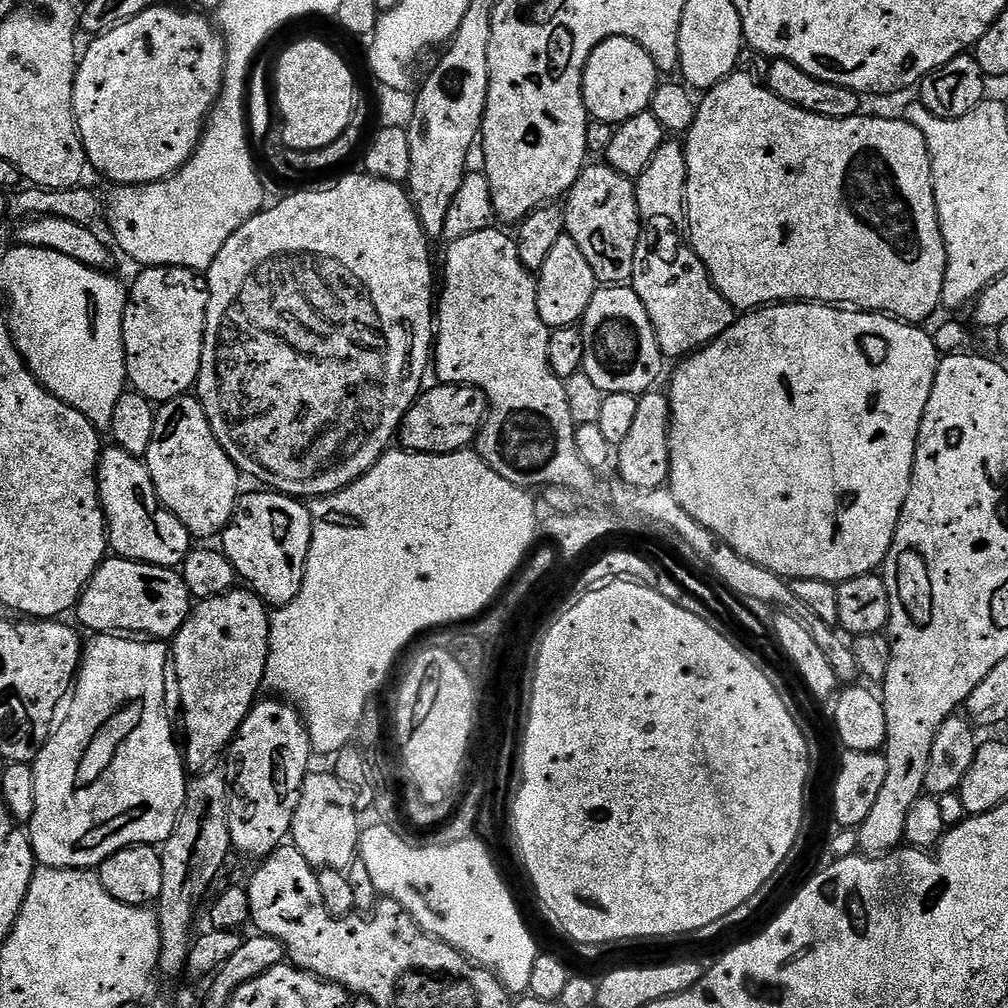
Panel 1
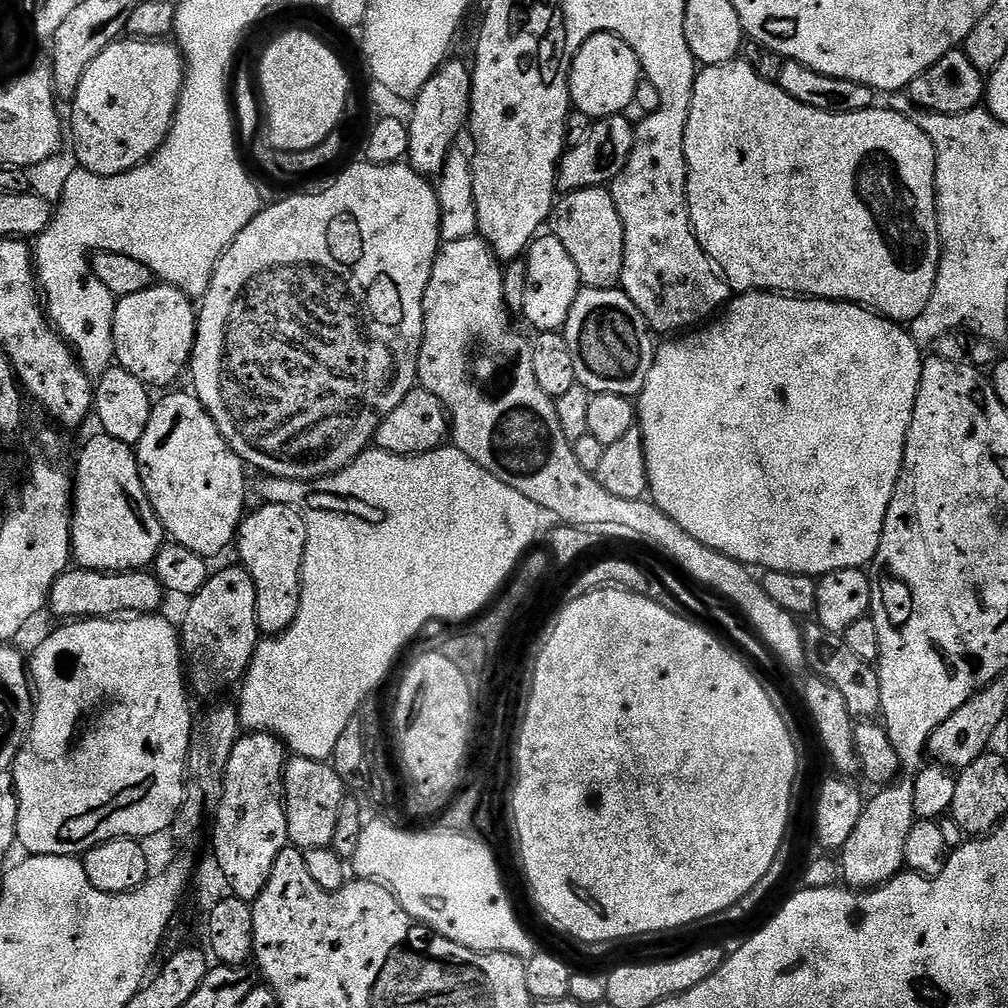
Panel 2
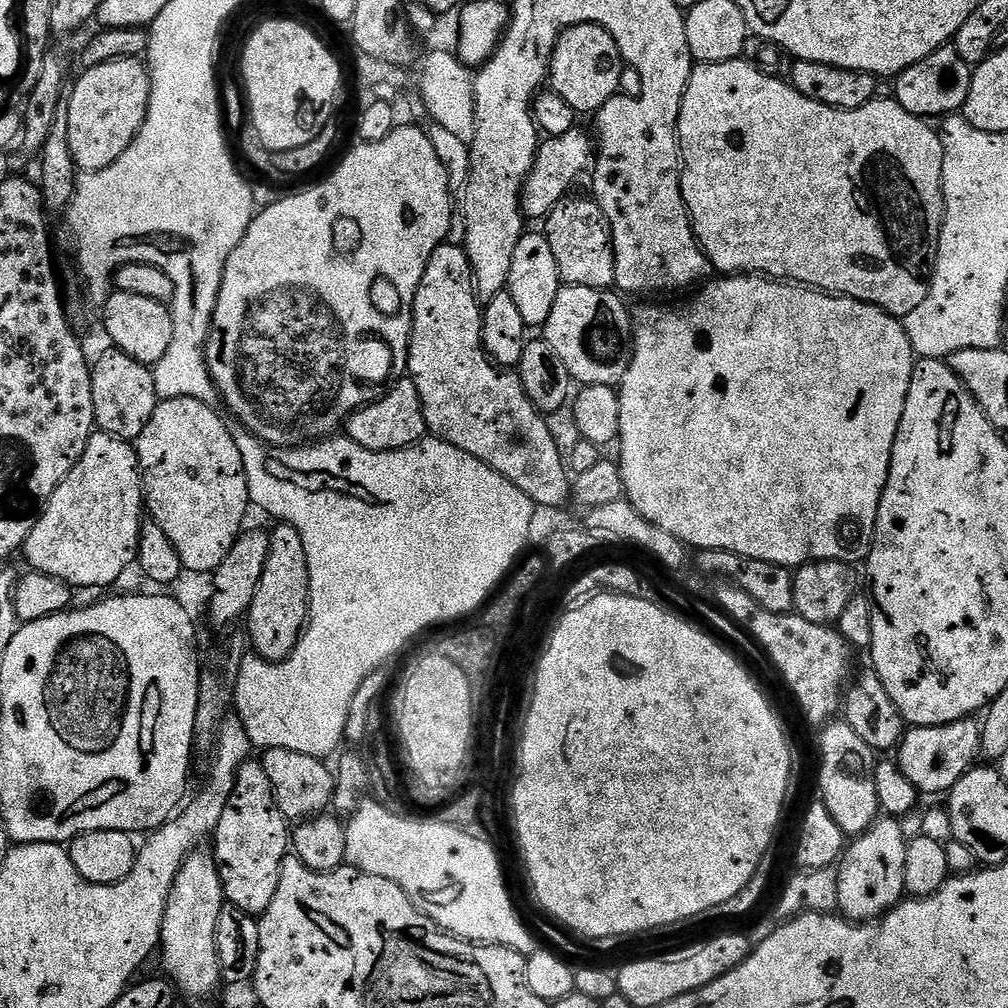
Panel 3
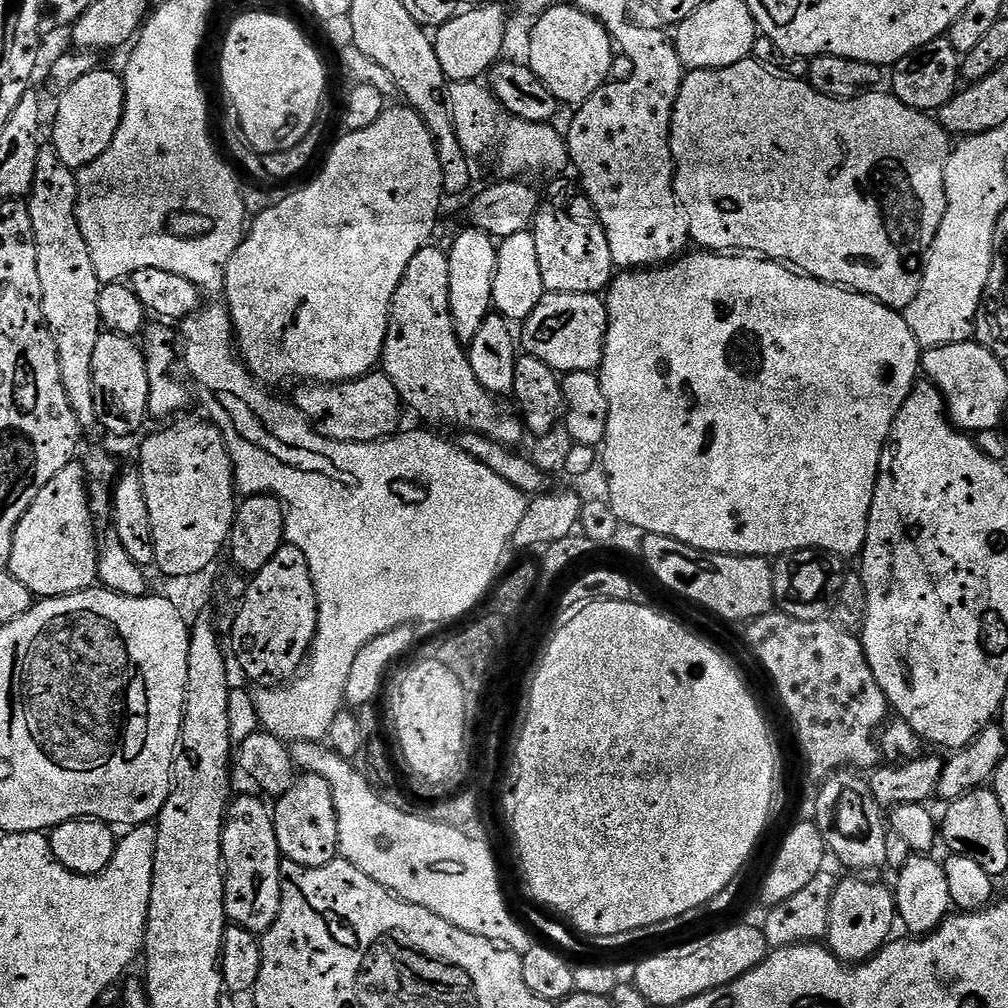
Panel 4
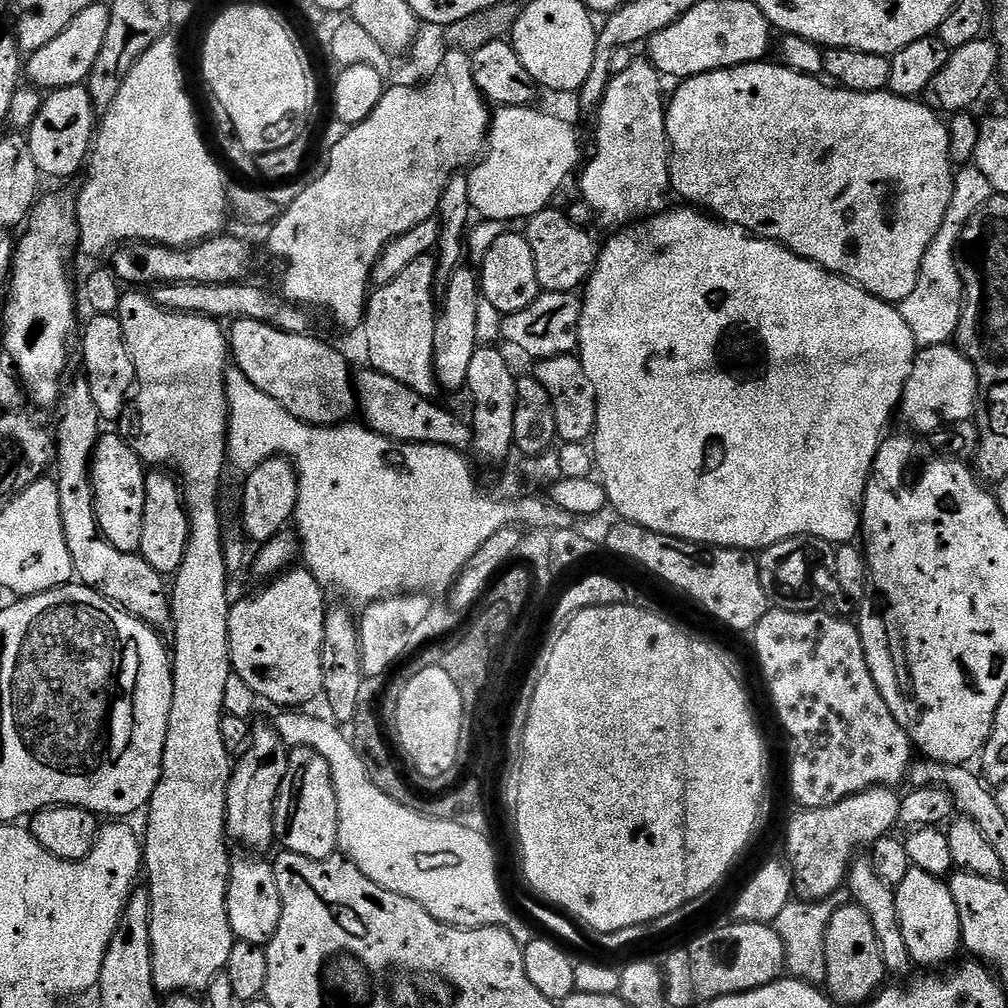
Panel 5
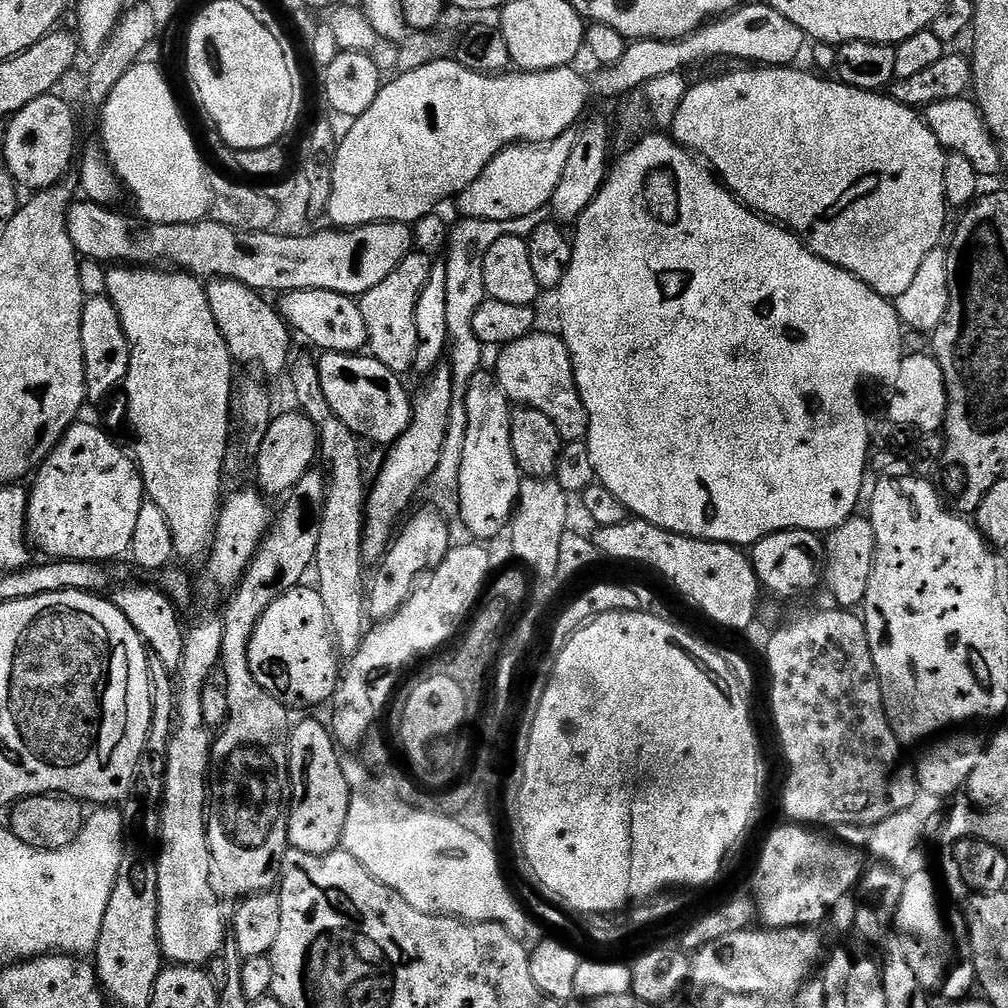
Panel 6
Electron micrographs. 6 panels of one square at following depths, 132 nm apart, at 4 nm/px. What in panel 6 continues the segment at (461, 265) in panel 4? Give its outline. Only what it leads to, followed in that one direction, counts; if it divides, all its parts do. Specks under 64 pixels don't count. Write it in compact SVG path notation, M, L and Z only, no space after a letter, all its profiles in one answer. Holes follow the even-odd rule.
M441 362L431 372L427 373L424 384L424 392L415 393L414 403L412 406L412 424L387 449L384 456L384 465L380 468L380 473L376 476L376 481L371 481L367 489L366 517L364 521L364 540L361 542L362 556L365 561L379 562L383 560L384 553L388 551L391 540L394 536L392 527L396 524L396 519L407 510L412 504L412 499L420 492L420 487L427 480L431 481L438 470L438 462L442 458L442 450L446 442L447 428L452 420L450 406L453 401L454 378L452 377L452 368L448 362Z

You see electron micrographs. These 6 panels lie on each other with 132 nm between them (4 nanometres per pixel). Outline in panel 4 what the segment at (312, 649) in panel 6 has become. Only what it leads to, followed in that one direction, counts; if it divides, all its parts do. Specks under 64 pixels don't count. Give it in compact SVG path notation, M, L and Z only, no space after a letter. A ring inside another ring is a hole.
M286 542L278 554L251 577L248 593L240 603L238 622L234 622L230 643L241 670L252 680L291 681L309 655L318 620L316 591L306 554L302 554L298 546Z

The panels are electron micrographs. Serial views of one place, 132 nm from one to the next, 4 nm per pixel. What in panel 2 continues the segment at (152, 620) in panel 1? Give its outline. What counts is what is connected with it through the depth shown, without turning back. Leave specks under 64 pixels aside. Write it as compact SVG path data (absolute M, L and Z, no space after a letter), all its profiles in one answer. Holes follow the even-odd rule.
M73 567L63 572L48 595L48 608L68 622L77 618L120 618L125 614L156 614L161 611L166 593L148 570L130 572L95 572L89 568Z

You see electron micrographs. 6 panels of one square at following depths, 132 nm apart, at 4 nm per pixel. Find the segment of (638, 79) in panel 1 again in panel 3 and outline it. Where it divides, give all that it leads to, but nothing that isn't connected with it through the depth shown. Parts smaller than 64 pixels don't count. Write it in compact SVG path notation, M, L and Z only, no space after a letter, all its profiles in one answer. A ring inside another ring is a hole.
M576 24L566 28L557 38L551 60L551 91L578 114L599 113L605 102L620 92L620 79L625 66L621 48L606 29L597 24Z

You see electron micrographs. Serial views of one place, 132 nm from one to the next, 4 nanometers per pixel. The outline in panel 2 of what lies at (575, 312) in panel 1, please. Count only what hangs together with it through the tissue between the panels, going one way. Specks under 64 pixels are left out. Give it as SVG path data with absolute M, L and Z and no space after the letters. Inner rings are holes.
M551 234L537 235L528 245L526 253L523 319L528 319L529 326L536 328L537 333L561 331L570 318L570 306L574 306L574 298L578 298L581 287L578 266L574 266L574 258L570 258L566 246L562 246L562 242L558 242L558 238Z

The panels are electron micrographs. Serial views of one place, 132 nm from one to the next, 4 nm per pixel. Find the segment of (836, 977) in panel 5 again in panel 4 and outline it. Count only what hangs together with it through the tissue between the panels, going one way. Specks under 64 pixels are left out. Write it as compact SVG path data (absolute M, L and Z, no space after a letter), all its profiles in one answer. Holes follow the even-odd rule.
M856 874L849 877L849 880L841 879L837 883L833 901L830 902L826 946L839 960L855 966L875 956L889 943L892 927L898 924L898 913L896 898L889 885L887 888L884 884L875 884Z

